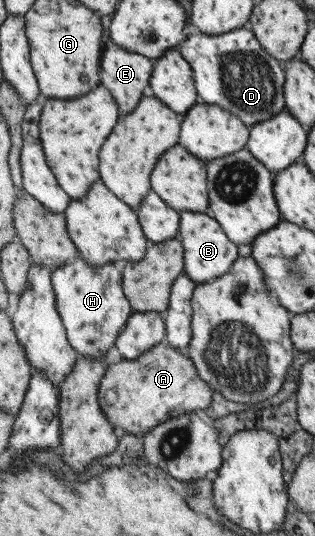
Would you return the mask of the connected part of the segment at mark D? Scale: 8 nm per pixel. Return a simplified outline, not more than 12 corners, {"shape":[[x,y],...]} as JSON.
{"shape":[[248,25],[187,36],[199,101],[249,127],[285,110],[284,65]]}

